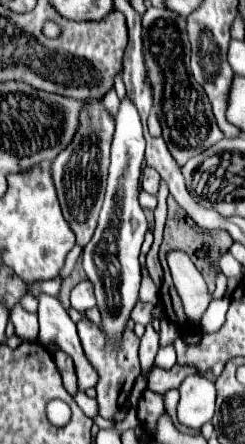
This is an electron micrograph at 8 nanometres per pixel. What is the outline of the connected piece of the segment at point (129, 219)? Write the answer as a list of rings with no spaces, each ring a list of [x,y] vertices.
[[[123,97],[115,117],[115,135],[111,145],[111,167],[109,167],[105,203],[101,209],[95,235],[83,249],[83,269],[87,273],[87,279],[95,285],[97,307],[101,311],[99,327],[107,339],[115,341],[115,345],[119,345],[129,321],[129,313],[139,301],[139,281],[141,281],[139,255],[147,231],[145,213],[137,201],[139,177],[143,171],[143,153],[145,153],[145,139],[143,139],[143,127],[139,121],[137,107],[129,97]]]

